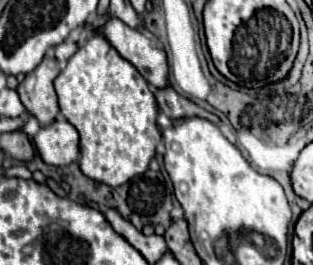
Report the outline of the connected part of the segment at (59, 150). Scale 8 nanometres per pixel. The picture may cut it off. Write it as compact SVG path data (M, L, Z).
M58 117L52 125L38 131L34 137L34 145L48 165L70 165L80 157L80 139L74 125L70 125L64 117Z

